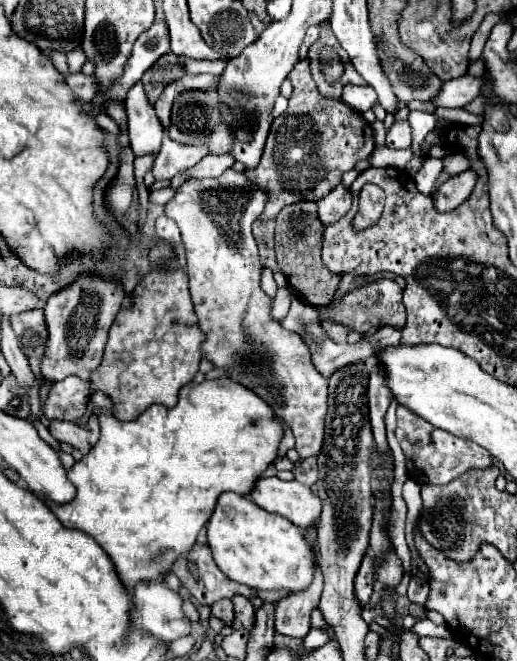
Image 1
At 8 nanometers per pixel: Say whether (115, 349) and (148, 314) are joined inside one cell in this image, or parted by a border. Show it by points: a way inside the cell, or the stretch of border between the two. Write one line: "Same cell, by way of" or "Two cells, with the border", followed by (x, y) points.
Same cell, by way of (115, 340)

